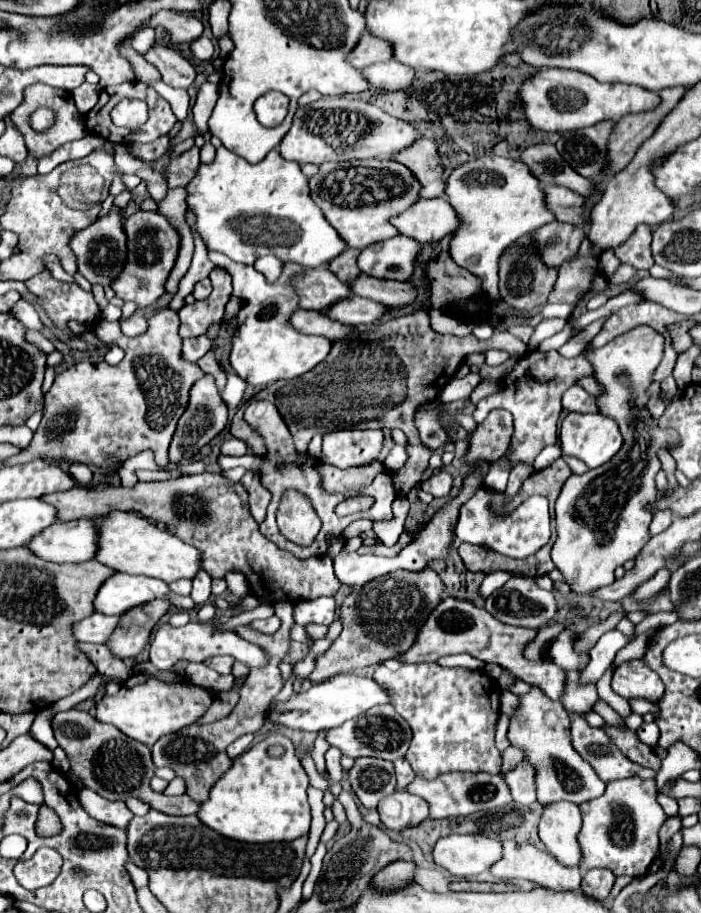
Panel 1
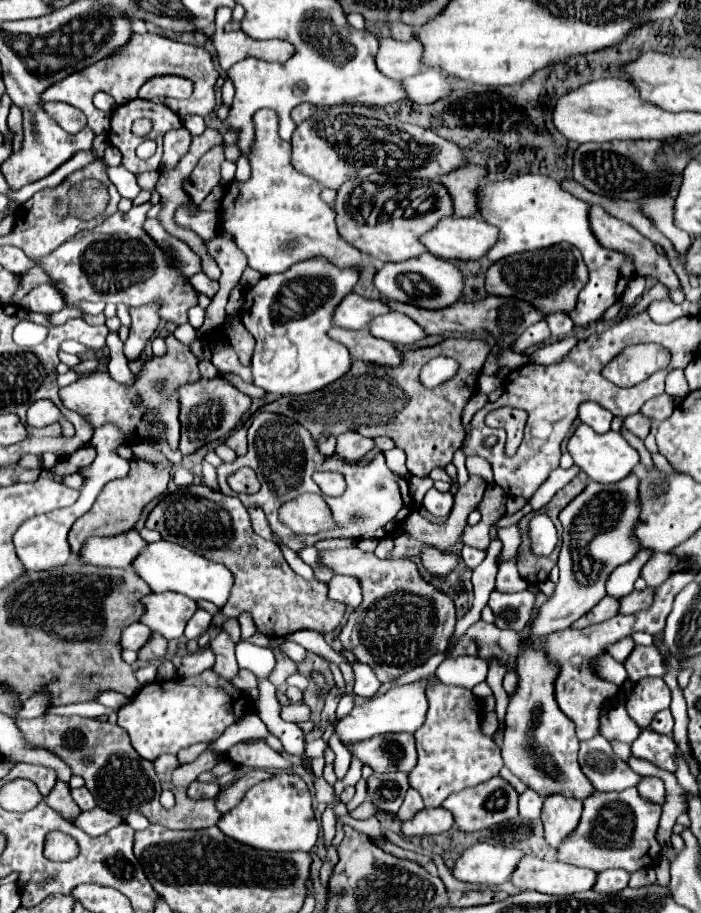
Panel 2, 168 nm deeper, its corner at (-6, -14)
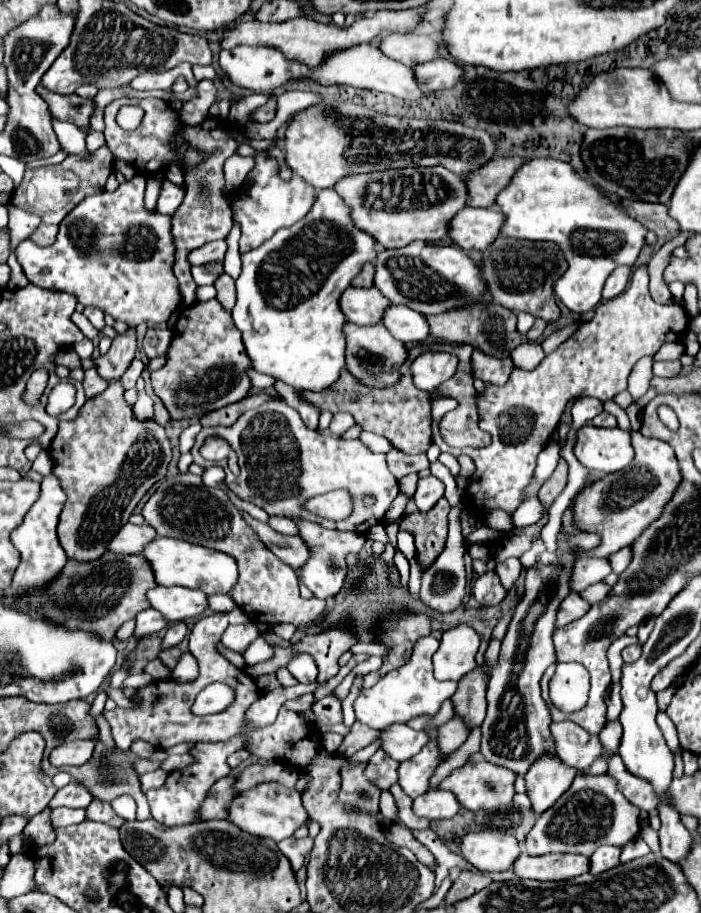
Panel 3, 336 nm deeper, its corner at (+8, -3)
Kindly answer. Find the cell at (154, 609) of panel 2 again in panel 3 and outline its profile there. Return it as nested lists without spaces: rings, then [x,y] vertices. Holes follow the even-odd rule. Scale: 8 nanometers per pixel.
[[[155,587],[147,593],[151,607],[165,613],[171,623],[201,617],[207,609],[207,595],[197,589],[185,587]]]

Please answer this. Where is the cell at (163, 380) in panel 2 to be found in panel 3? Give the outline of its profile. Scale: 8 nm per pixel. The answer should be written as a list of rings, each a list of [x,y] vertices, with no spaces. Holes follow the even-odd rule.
[[[95,367],[85,369],[83,385],[85,385],[85,393],[87,393],[87,397],[95,397],[97,393],[103,393],[103,389],[105,389],[105,381],[103,381],[103,377],[97,373]]]

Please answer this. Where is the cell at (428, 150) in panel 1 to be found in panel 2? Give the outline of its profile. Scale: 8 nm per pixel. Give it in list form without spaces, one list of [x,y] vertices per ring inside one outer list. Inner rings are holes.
[[[469,164],[459,166],[443,176],[439,176],[439,182],[447,188],[455,216],[475,216],[477,204],[475,204],[475,190],[485,180],[485,168]]]

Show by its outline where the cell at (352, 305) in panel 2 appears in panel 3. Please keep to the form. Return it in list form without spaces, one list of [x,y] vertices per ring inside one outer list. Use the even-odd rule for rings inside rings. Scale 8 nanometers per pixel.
[[[349,287],[341,297],[341,311],[347,321],[357,325],[377,325],[381,323],[385,309],[391,305],[375,287],[373,289],[357,289]]]

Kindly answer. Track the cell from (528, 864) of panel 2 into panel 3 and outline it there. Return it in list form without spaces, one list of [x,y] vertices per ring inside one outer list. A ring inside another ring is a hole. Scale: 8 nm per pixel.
[[[523,853],[515,865],[513,871],[521,879],[537,879],[537,881],[561,881],[569,877],[577,877],[581,873],[589,871],[589,857],[585,855],[541,855],[541,857],[529,857]]]

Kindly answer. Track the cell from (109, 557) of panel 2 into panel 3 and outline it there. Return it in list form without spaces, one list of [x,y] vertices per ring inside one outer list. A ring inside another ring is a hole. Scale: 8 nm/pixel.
[[[123,525],[119,533],[109,543],[109,551],[115,553],[141,553],[153,539],[157,539],[157,531],[151,525]]]

